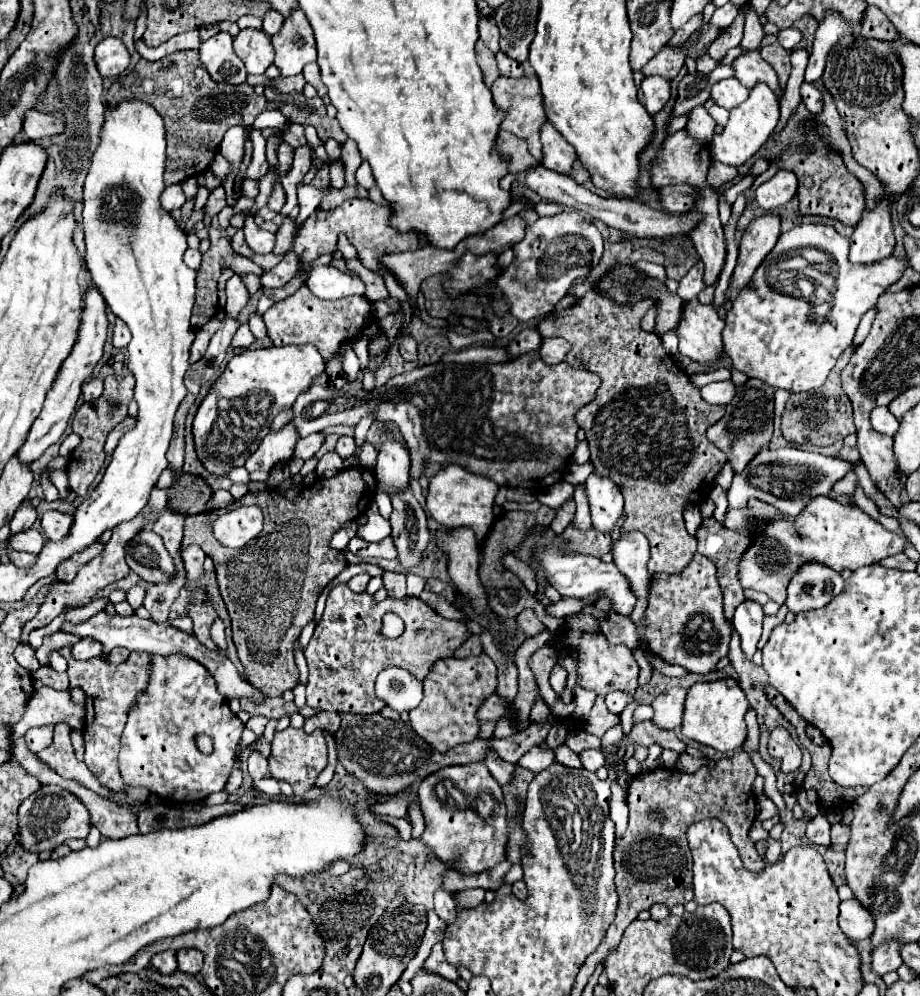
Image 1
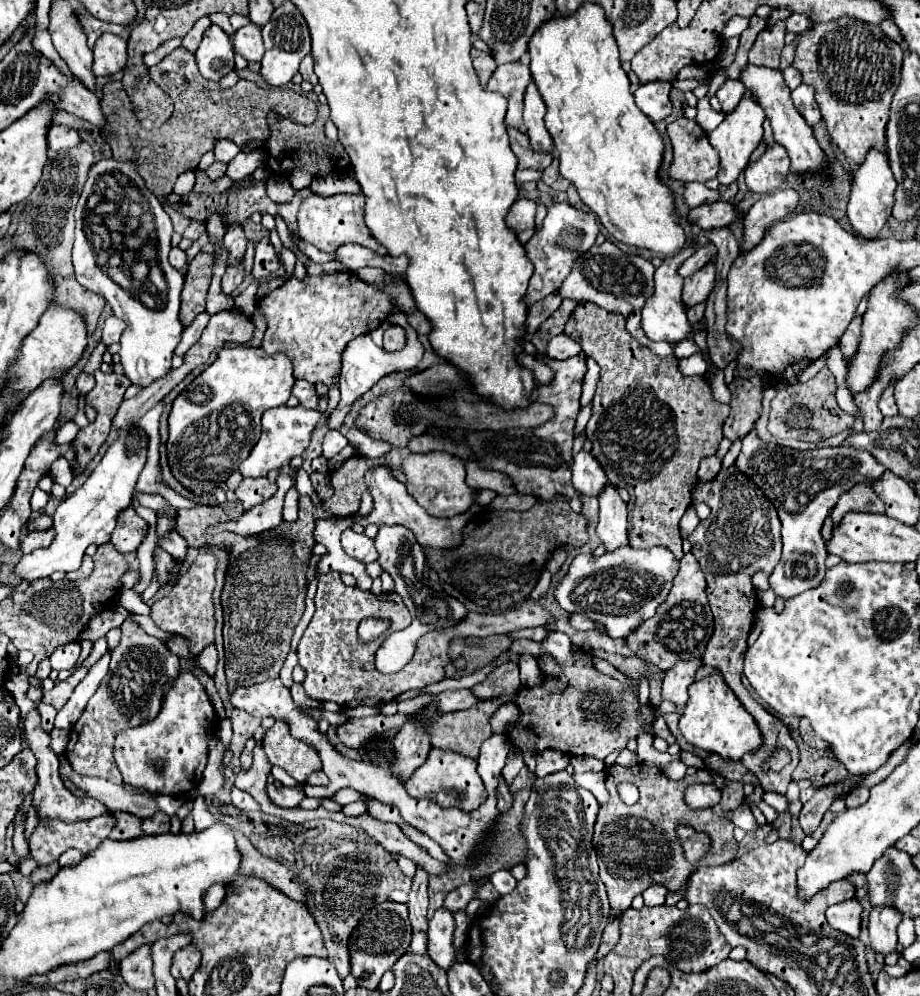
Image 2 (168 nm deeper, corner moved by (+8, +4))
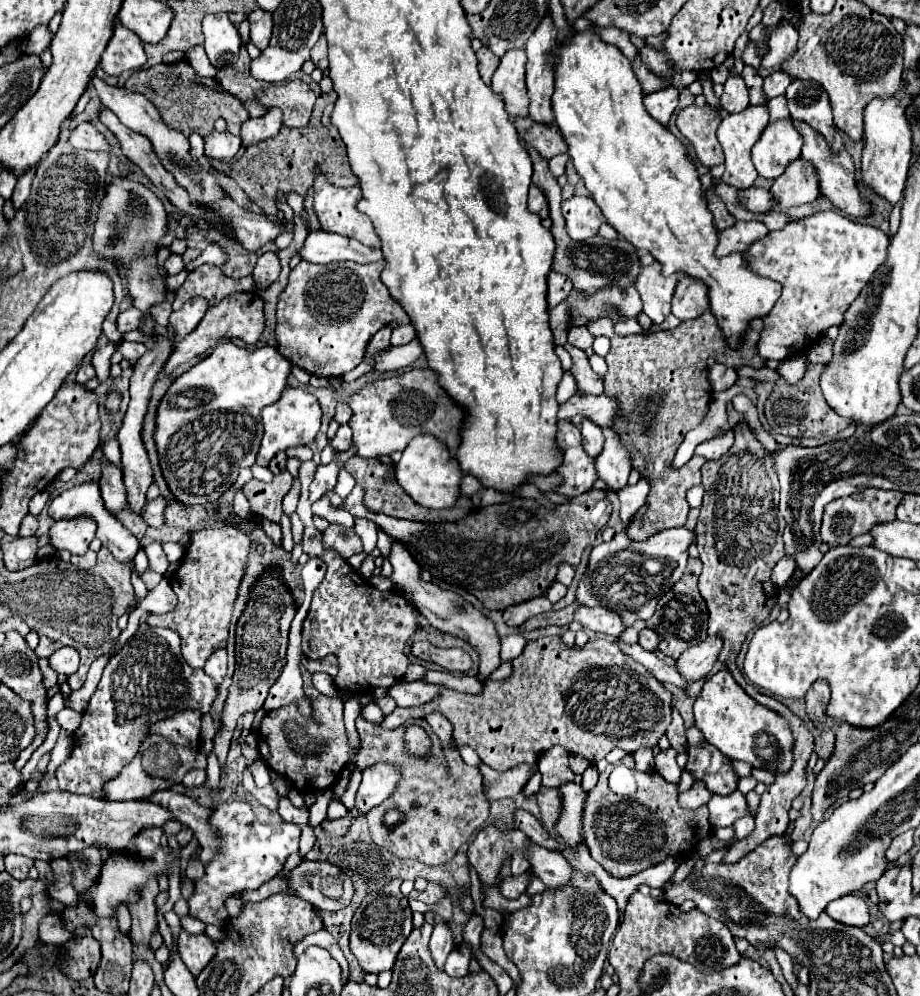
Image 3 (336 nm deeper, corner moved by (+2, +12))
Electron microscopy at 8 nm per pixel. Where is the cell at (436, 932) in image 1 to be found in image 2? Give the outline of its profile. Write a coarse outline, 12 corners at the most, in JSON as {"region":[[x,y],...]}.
{"region":[[416,867],[408,913],[412,929],[426,931],[428,873]]}

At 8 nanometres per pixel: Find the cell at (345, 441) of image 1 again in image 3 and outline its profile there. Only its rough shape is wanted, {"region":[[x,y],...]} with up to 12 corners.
{"region":[[340,425],[330,443],[336,451],[348,449],[352,443],[352,429]]}

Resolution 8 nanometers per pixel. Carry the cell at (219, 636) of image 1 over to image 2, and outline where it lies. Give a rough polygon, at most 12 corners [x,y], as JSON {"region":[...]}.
{"region":[[206,647],[196,659],[210,677],[216,671],[216,647]]}

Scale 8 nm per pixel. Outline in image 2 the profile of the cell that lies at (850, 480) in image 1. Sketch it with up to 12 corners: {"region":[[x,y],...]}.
{"region":[[866,485],[846,491],[832,509],[834,527],[850,511],[884,513],[884,503]]}

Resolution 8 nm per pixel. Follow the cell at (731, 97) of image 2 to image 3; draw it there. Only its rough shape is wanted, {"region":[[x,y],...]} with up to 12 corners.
{"region":[[740,75],[724,83],[720,105],[728,113],[748,107],[748,89]]}

